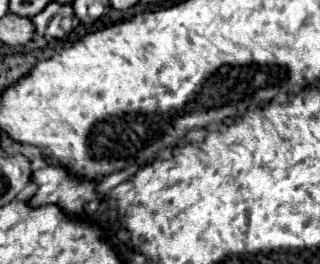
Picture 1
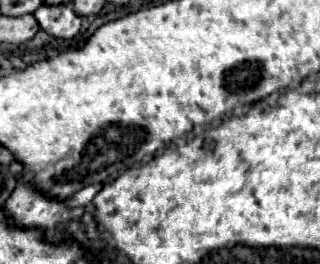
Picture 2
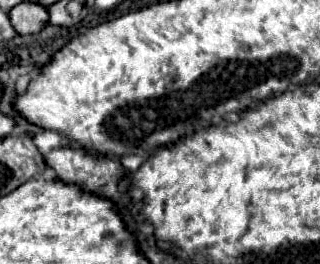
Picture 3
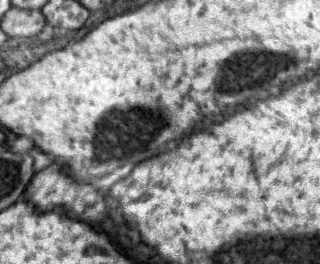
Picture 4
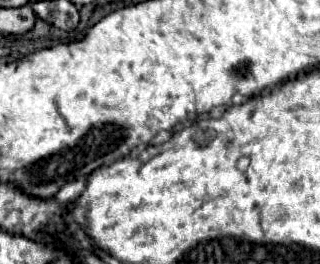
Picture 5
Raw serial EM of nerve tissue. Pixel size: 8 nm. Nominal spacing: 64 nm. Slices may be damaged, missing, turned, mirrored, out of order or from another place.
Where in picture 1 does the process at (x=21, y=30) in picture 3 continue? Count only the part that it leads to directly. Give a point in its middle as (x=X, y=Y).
(x=12, y=30)

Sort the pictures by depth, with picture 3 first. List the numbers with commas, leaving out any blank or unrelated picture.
3, 1, 4, 2, 5

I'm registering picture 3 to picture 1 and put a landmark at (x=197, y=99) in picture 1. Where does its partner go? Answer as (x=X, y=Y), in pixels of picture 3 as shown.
(x=203, y=90)

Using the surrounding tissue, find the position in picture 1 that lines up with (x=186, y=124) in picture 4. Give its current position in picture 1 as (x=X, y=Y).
(x=171, y=135)

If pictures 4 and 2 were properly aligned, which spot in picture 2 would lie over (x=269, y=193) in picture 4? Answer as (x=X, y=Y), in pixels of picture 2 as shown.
(x=263, y=202)

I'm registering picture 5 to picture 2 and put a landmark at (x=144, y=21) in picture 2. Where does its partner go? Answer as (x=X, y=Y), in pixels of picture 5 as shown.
(x=143, y=13)

